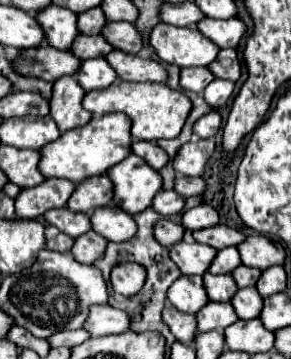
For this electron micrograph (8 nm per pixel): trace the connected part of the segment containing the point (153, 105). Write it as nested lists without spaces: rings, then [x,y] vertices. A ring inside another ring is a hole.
[[[114,81],[110,87],[88,91],[82,99],[82,107],[92,115],[106,115],[106,113],[126,113],[132,119],[132,137],[144,141],[156,139],[172,139],[178,137],[182,125],[192,109],[190,99],[166,87],[164,83],[128,83],[128,81]]]

